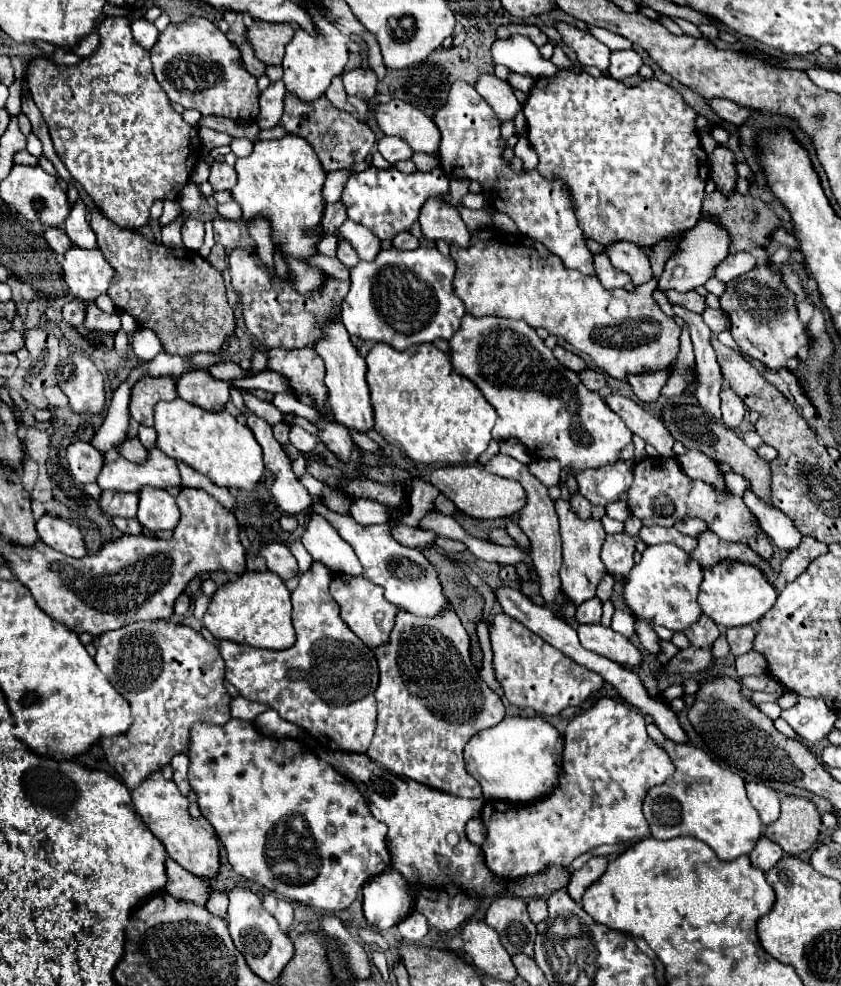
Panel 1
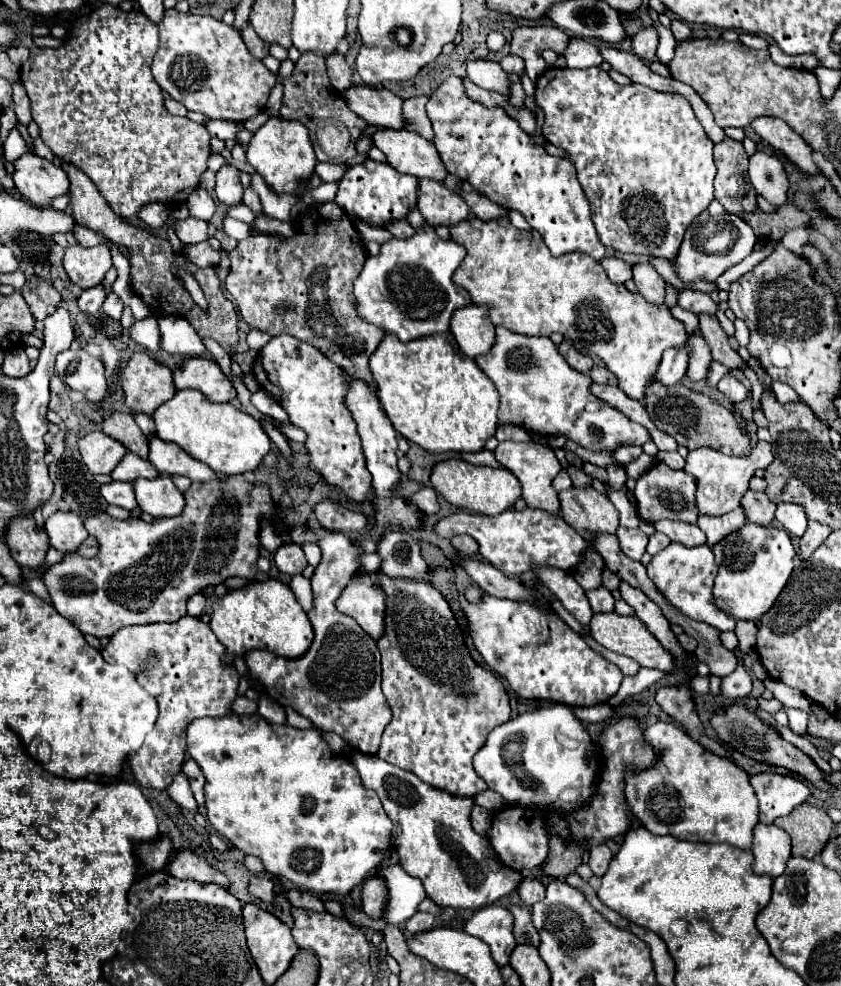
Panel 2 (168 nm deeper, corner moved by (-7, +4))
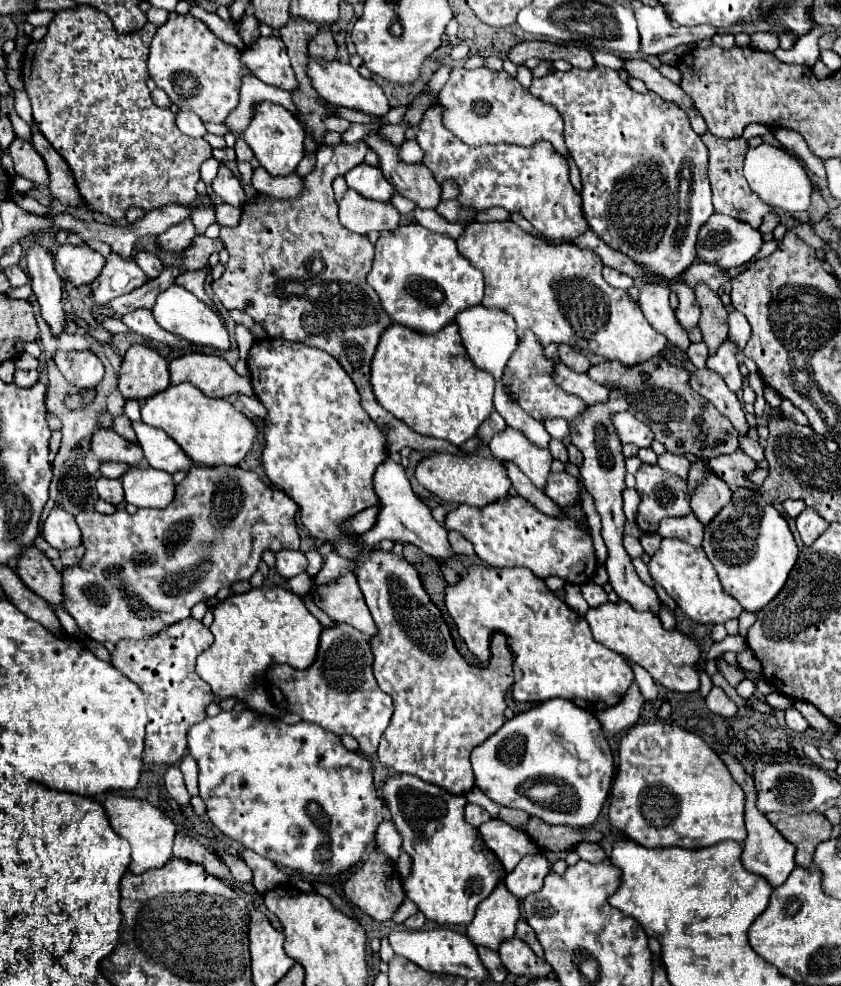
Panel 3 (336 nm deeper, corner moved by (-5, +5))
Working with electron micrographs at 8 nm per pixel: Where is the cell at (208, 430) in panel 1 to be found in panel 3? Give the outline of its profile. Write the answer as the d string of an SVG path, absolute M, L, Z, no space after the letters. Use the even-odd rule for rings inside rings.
M192 384L168 386L164 392L148 398L142 404L142 422L164 430L196 464L204 466L238 466L250 454L258 436L254 422L246 414L238 412L228 400L204 396Z

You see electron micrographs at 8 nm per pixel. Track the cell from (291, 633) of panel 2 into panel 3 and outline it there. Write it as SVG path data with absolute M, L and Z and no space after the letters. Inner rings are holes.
M260 586L260 588L252 588L244 594L232 594L224 602L220 602L214 608L214 622L210 626L210 632L214 634L214 644L198 656L198 664L196 664L198 676L210 684L212 692L218 698L236 696L240 700L246 700L250 710L264 714L270 708L270 700L266 700L264 690L256 688L254 678L258 674L264 674L266 668L272 666L272 662L274 664L290 664L292 668L298 668L298 670L308 668L308 664L312 664L312 660L316 658L316 648L318 648L322 626L306 610L300 596L294 594L292 590L286 590L280 586Z

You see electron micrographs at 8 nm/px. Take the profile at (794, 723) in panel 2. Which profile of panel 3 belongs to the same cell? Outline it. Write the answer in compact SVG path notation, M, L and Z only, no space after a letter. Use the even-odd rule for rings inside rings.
M788 708L786 710L786 726L794 732L804 732L808 728L808 722L796 708Z

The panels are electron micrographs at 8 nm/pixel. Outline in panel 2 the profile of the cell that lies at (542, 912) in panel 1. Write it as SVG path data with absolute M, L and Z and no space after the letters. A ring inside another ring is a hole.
M524 877L522 883L518 885L518 895L520 895L522 903L530 907L530 905L534 905L534 903L544 899L546 887L544 887L540 877Z

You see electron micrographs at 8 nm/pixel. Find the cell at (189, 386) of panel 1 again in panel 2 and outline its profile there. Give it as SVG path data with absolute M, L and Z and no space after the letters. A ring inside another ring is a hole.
M190 357L184 365L174 369L176 389L198 389L210 401L224 403L236 397L236 391L220 365L208 357Z

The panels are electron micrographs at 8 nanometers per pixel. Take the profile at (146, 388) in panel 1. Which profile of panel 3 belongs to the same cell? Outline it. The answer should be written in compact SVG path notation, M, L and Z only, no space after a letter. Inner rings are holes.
M134 344L124 354L118 390L126 400L144 402L146 398L166 390L170 386L168 362L154 350L142 344Z

